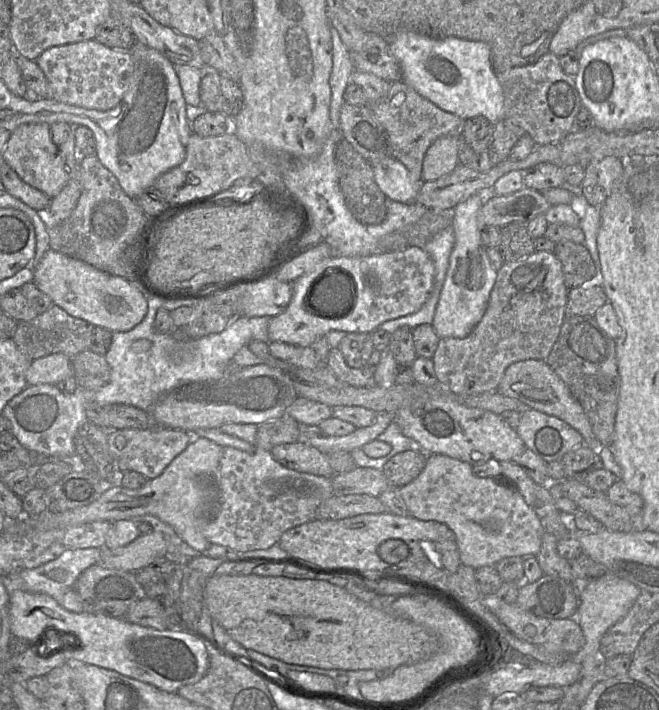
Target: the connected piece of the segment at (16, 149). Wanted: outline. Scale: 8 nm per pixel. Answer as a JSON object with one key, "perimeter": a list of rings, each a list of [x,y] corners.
{"perimeter":[[[63,122],[24,124],[17,127],[1,156],[3,163],[12,168],[21,180],[50,199],[59,194],[71,177],[76,176],[80,164],[80,157],[75,150],[74,131],[69,124]]]}

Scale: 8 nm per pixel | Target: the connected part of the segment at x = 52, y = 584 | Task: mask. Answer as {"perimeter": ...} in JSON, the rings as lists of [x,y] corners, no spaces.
{"perimeter":[[[91,547],[63,552],[57,558],[32,569],[23,569],[7,577],[2,577],[8,592],[21,590],[30,593],[43,593],[54,598],[63,608],[74,613],[84,612],[82,600],[75,589],[78,577],[90,566],[99,564],[103,548]]]}

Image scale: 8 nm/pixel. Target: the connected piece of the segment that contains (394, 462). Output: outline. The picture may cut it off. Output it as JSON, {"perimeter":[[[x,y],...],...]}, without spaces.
{"perimeter":[[[415,447],[391,457],[382,471],[392,487],[411,483],[424,469],[428,454]]]}

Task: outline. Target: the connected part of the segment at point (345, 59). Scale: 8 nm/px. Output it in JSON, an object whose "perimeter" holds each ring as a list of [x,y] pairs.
{"perimeter":[[[331,27],[332,69],[329,78],[331,88],[330,120],[332,129],[339,129],[340,111],[344,101],[344,93],[350,83],[354,67],[350,53],[340,39],[336,29]]]}

